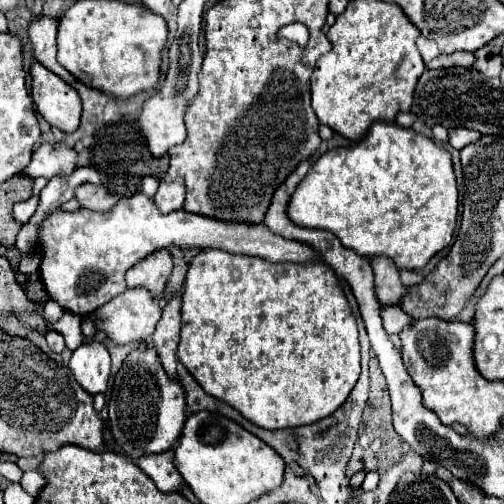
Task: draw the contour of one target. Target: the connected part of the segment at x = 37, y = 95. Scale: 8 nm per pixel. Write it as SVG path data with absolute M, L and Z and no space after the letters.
M41 63L31 67L31 95L41 117L63 133L73 133L81 119L81 99L73 87L67 87L63 79L51 75Z

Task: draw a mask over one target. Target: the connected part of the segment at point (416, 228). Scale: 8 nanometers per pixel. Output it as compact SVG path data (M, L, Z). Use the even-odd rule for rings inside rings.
M377 121L361 141L323 153L297 187L287 211L293 223L331 231L339 237L343 247L353 249L361 257L385 255L393 259L397 269L423 269L427 261L453 239L459 205L457 197L451 155L443 147L413 129Z

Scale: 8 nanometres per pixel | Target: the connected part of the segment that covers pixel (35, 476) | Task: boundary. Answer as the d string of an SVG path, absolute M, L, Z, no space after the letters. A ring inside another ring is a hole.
M27 471L27 473L23 473L23 479L19 481L21 483L21 487L29 493L29 495L33 495L33 497L39 497L39 493L41 493L41 489L45 487L45 483L47 483L47 479L45 479L45 475L41 473L41 471Z

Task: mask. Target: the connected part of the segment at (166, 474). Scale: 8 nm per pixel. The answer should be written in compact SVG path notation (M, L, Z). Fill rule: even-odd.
M173 449L157 455L139 457L135 465L141 467L143 473L155 481L159 491L179 491L179 487L183 485L183 479L179 479L179 471L175 471L173 465Z

